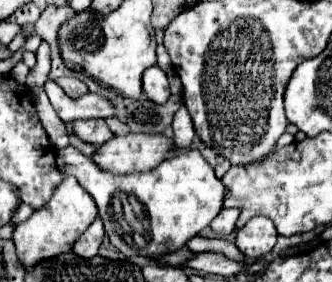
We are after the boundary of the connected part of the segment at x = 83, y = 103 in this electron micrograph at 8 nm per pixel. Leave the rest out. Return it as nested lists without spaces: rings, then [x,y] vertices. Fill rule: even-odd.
[[[46,81],[46,95],[64,123],[72,123],[78,119],[108,119],[114,115],[114,107],[108,99],[96,93],[86,93],[78,99],[70,99],[54,81]]]

